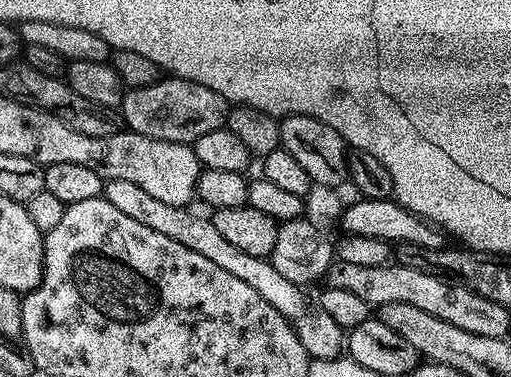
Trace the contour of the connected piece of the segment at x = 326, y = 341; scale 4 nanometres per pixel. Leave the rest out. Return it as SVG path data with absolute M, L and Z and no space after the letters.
M108 180L103 186L103 196L110 204L117 206L121 214L141 222L141 226L149 226L149 230L157 230L157 234L165 234L165 238L181 242L181 246L201 254L204 258L209 258L209 262L221 266L221 270L241 278L241 282L249 282L249 286L253 286L253 290L257 290L257 294L261 294L261 298L265 298L265 302L269 302L273 310L277 310L286 318L289 326L297 334L301 346L305 346L311 360L337 360L344 355L345 330L337 326L337 322L333 322L333 318L329 318L325 310L321 310L319 303L312 297L310 300L300 285L289 282L289 278L284 278L268 257L245 254L245 250L232 246L206 215L194 216L190 207L165 206L165 202L153 198L145 190L141 190L141 186L133 186L133 182Z

